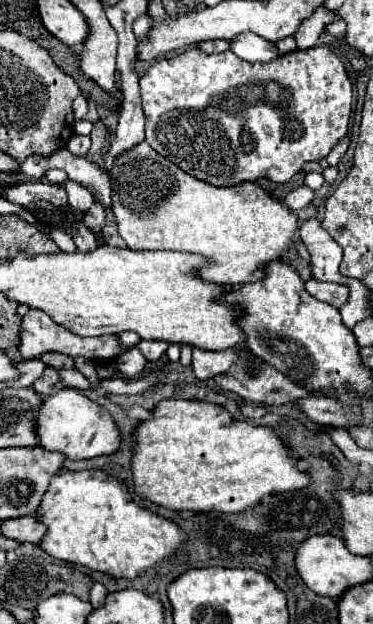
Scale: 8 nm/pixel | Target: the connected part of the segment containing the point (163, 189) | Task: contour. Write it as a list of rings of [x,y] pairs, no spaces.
[[[143,141],[125,155],[115,159],[111,171],[111,209],[115,211],[115,221],[119,227],[119,235],[127,241],[127,247],[141,251],[183,251],[195,253],[207,259],[207,265],[199,269],[199,277],[219,285],[237,285],[251,283],[263,277],[265,265],[271,259],[285,259],[291,247],[291,239],[295,229],[299,227],[297,217],[277,199],[269,197],[255,183],[241,183],[235,187],[213,187],[207,185],[183,169],[175,167],[169,159],[161,157],[157,151]]]

